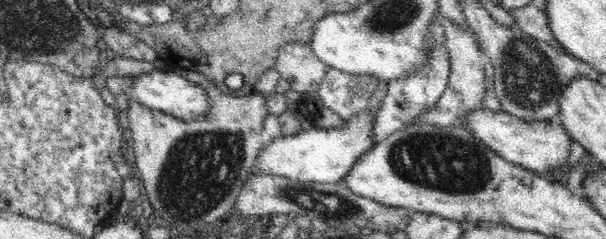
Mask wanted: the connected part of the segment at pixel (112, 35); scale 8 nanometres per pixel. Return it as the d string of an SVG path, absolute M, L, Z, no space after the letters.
M108 28L102 40L120 58L160 63L158 54L150 45L118 28Z

